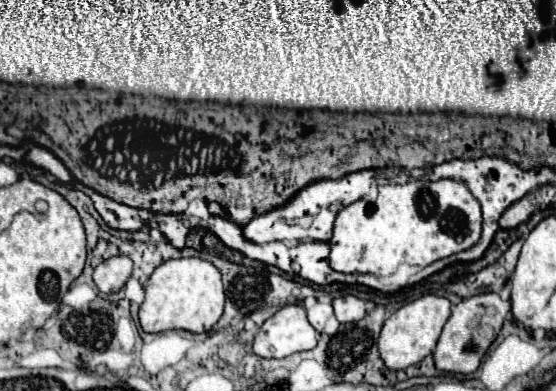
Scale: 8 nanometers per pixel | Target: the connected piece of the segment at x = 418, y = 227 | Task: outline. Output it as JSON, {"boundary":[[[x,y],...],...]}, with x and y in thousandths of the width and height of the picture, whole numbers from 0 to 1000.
{"boundary":[[[737,460],[730,471],[694,471],[680,476],[680,506],[673,517],[640,512],[615,532],[601,563],[601,593],[594,609],[590,675],[608,696],[662,696],[662,701],[705,701],[723,670],[770,680],[799,655],[831,645],[863,614],[867,542],[860,512],[849,491],[820,460]]]}

